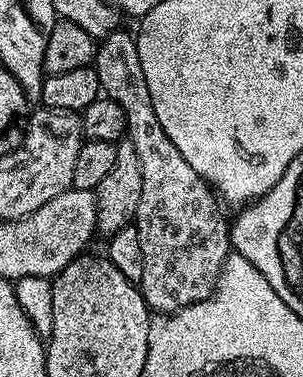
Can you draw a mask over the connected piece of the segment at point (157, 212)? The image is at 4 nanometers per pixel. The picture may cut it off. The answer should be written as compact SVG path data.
M116 31L98 42L93 68L97 71L100 90L113 99L121 111L125 111L125 137L133 143L133 151L137 151L137 159L141 163L141 199L133 222L137 235L141 235L143 264L137 284L147 300L147 308L156 314L166 315L204 301L215 292L219 272L223 270L227 254L232 252L231 231L228 218L223 218L220 202L211 186L197 175L197 171L193 171L193 167L189 167L189 163L185 163L177 147L173 147L173 139L165 135L165 127L161 127L157 111L153 111L153 99L149 99L149 87L145 84L145 71L141 71L141 55L137 55L135 38L130 32L123 32Z

